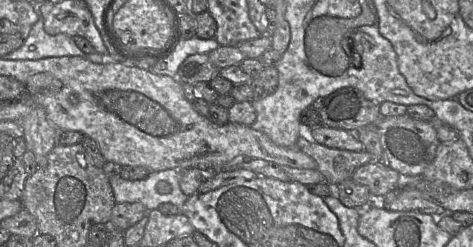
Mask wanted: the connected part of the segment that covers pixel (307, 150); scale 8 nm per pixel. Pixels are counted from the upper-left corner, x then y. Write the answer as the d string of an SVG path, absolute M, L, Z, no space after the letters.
M309 132L300 136L295 147L315 161L317 170L332 187L351 179L352 173L358 167L374 161L366 150L355 152L318 144L312 140Z

